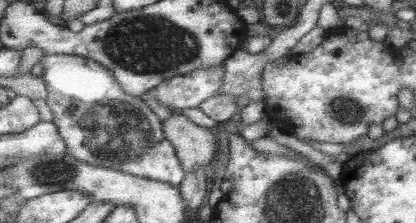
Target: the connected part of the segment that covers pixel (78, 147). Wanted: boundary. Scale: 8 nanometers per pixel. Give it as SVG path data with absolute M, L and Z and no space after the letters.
M46 54L42 60L44 75L50 95L48 105L54 112L54 123L67 141L67 155L85 162L113 169L125 170L137 176L164 181L181 188L188 176L184 162L176 146L167 138L163 121L159 115L141 99L129 94L117 80L113 70L93 59L62 54Z

